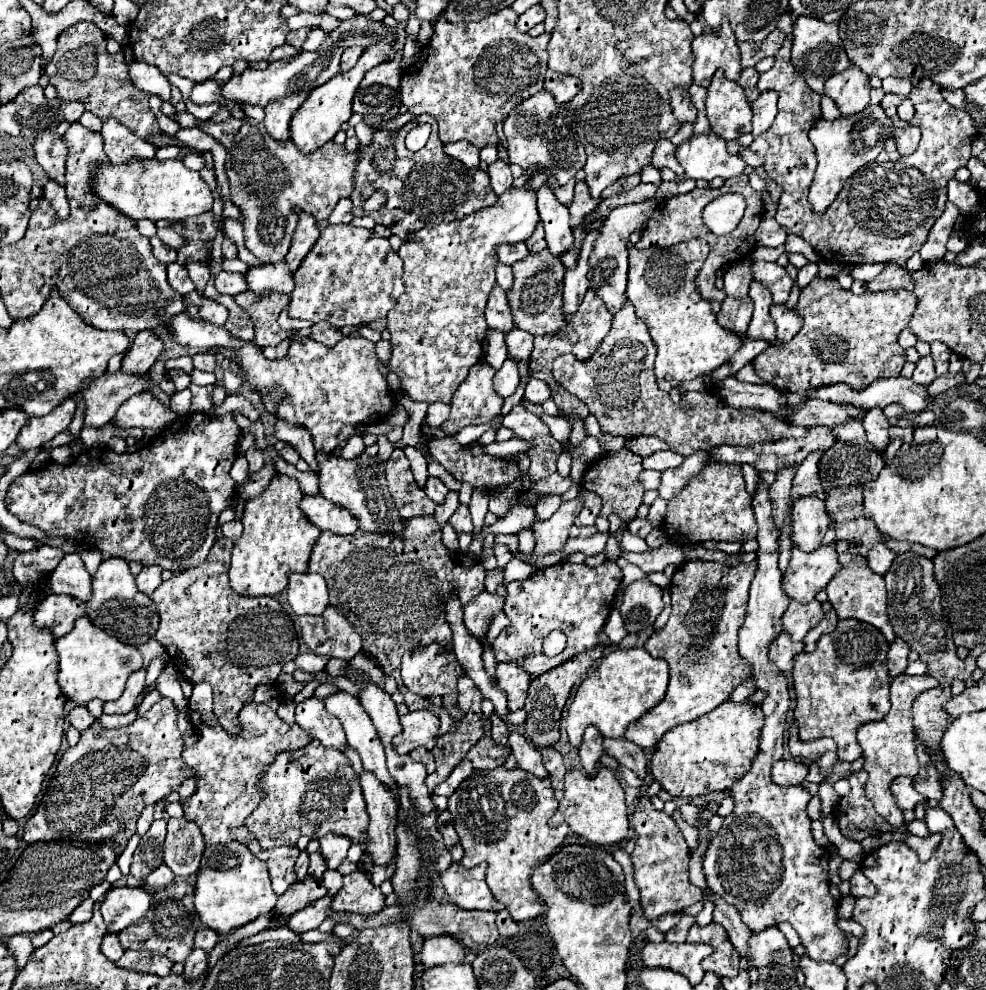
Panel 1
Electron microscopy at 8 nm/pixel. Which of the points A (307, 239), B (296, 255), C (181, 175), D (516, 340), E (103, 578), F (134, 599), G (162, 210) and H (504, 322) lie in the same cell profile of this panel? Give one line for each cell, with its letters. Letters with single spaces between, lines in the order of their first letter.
A B
C G
D
E F
H

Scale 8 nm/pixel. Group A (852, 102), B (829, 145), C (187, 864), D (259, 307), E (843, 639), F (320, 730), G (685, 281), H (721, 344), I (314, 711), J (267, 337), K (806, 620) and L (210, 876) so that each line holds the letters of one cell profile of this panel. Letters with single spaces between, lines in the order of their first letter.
A
B
C
D J
E
F I
G H
K
L

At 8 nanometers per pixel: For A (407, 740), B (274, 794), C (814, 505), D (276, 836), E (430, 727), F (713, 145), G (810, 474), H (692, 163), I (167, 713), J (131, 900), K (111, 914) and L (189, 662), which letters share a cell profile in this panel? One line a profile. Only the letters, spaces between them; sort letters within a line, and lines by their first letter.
A E
B D
C
F H
G
I
J K
L

